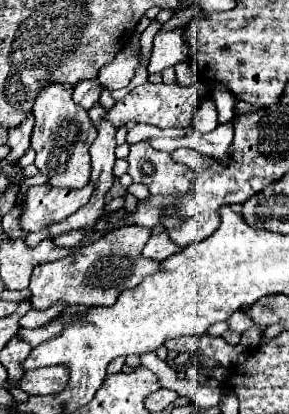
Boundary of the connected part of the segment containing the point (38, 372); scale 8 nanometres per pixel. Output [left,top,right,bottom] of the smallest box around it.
[19,367,67,395]

